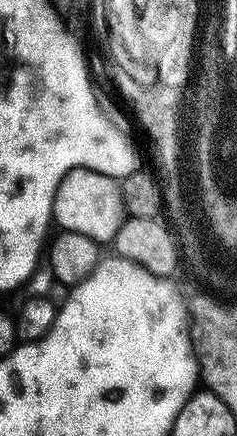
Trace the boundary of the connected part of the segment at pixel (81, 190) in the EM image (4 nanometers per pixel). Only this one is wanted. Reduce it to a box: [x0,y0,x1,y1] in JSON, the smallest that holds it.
[53,168,125,244]

